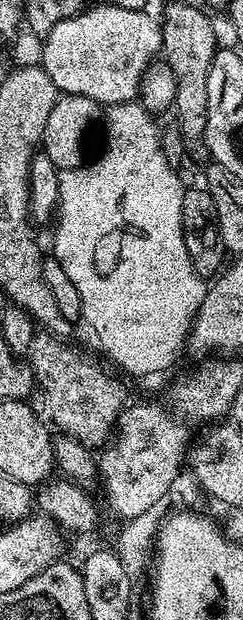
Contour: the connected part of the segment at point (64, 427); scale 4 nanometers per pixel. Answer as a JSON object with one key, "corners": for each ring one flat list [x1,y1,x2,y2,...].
{"corners":[[45,331,35,332,31,339,28,364,34,372,36,389,44,393,48,402,45,416,52,425,54,420,53,428,58,428,65,436,74,437,87,447,105,446,111,440,118,417,127,404,126,393,121,383,109,377,88,354,66,344,70,343]]}

